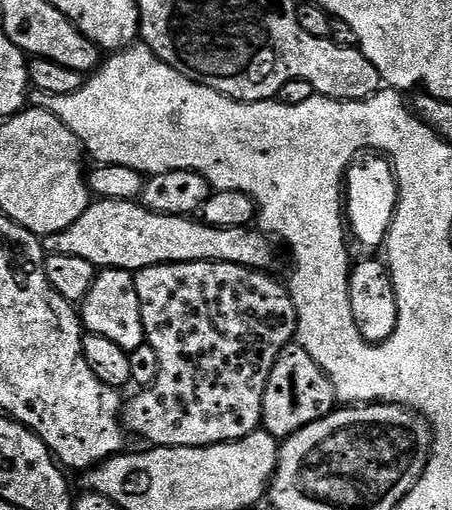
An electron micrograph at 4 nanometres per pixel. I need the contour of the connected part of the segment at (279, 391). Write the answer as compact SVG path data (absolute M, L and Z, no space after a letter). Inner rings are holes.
M292 343L279 352L265 387L262 428L269 435L276 439L289 438L301 431L301 427L309 427L309 423L317 423L322 417L328 417L336 405L333 383L329 383L325 371L317 367L317 359L313 359L309 351Z

